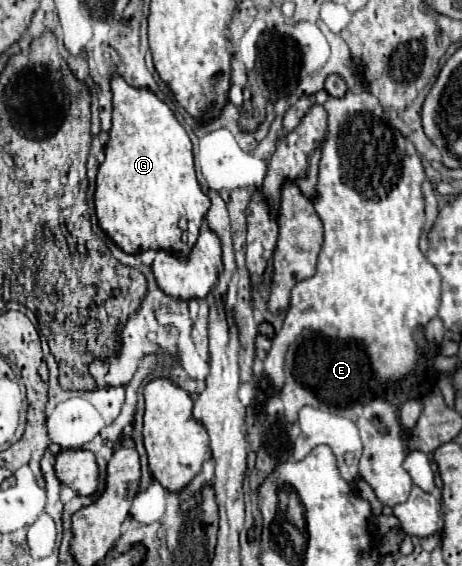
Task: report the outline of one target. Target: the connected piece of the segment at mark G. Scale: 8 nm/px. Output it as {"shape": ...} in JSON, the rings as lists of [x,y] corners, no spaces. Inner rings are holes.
{"shape":[[[122,76],[112,78],[114,114],[110,140],[106,144],[106,160],[98,170],[96,184],[96,216],[100,228],[112,238],[126,254],[138,254],[144,250],[164,250],[180,260],[188,260],[192,246],[196,244],[202,218],[210,208],[210,198],[200,190],[192,160],[192,142],[176,120],[174,112],[158,100],[150,90],[138,90],[124,82]],[[180,218],[186,218],[186,232],[178,226]]]}

